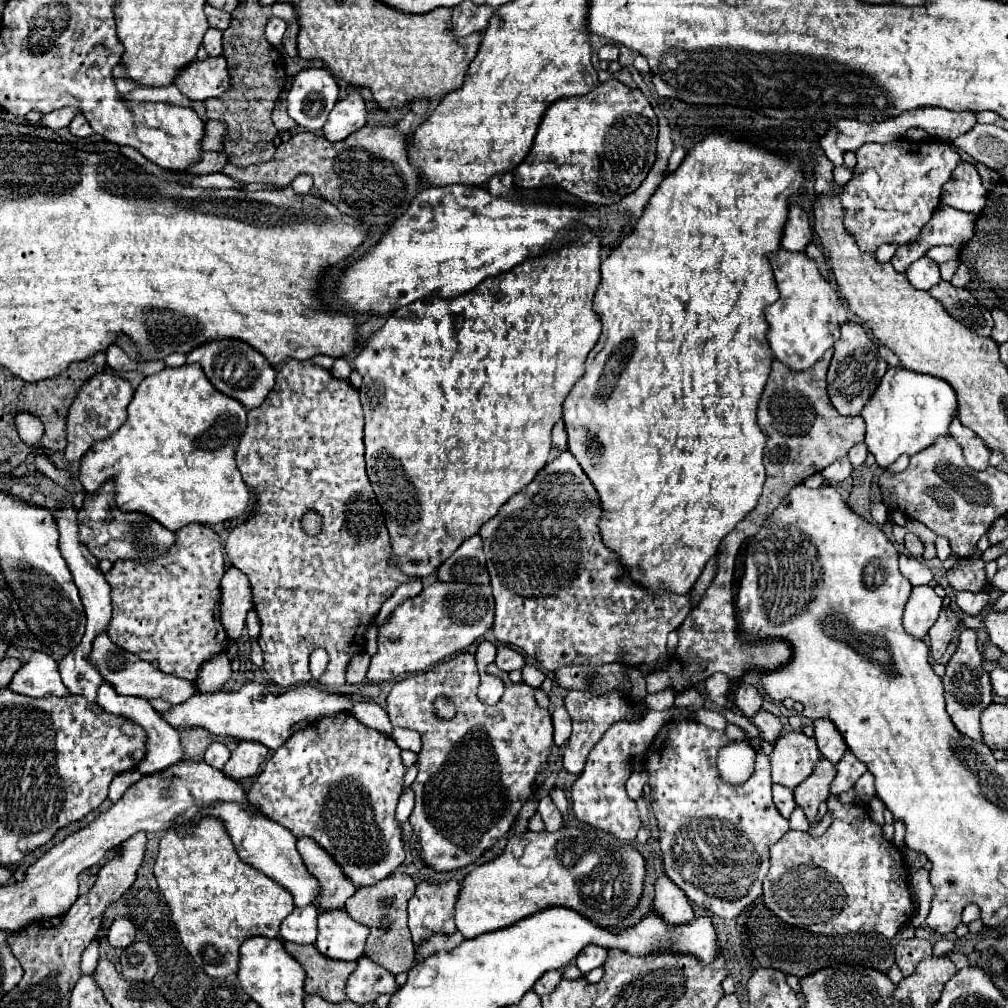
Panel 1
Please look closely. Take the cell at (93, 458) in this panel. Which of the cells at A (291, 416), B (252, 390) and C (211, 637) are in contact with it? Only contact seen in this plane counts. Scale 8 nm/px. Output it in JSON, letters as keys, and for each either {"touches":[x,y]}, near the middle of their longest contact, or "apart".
{"A":{"touches":[238,467]},"B":{"touches":[215,386]},"C":{"touches":[192,523]}}

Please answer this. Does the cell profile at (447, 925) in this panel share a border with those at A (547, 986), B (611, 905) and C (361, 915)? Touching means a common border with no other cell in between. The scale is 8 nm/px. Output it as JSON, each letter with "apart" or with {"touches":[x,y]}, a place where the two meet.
{"A":"apart","B":{"touches":[454,907]},"C":{"touches":[407,916]}}

